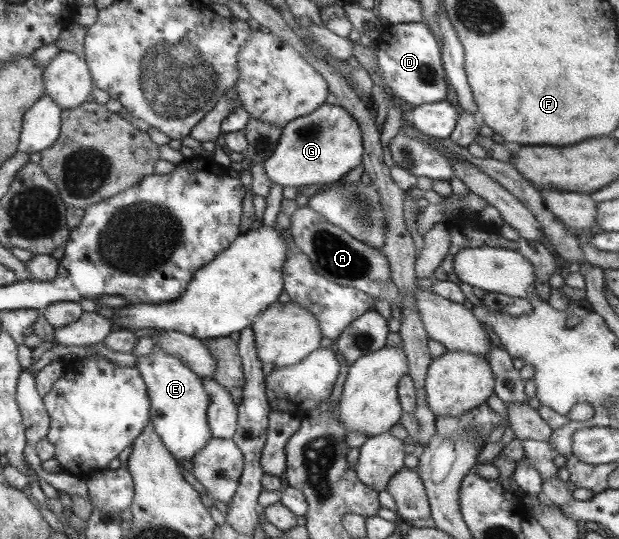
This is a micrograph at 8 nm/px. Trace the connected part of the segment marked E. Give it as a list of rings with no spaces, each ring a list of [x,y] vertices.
[[[156,347],[147,356],[137,358],[135,368],[139,371],[148,394],[149,422],[153,432],[160,437],[176,461],[192,460],[211,437],[206,419],[210,400],[203,390],[201,378],[180,360],[167,356],[162,349]]]

